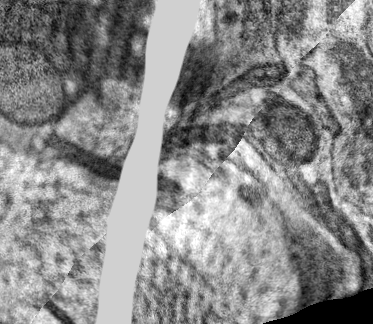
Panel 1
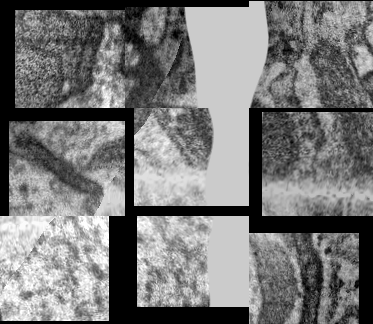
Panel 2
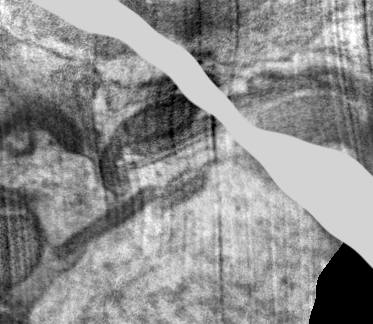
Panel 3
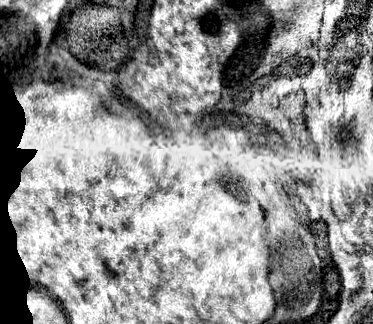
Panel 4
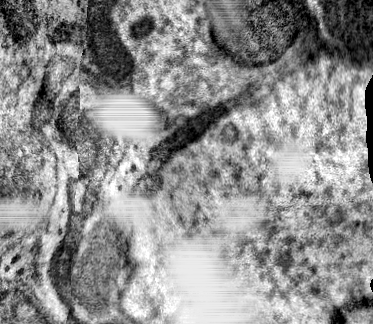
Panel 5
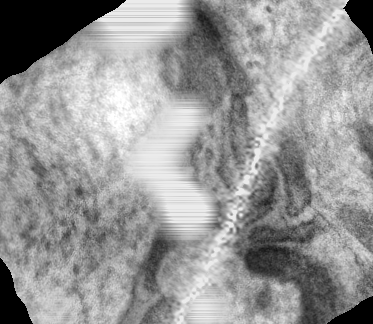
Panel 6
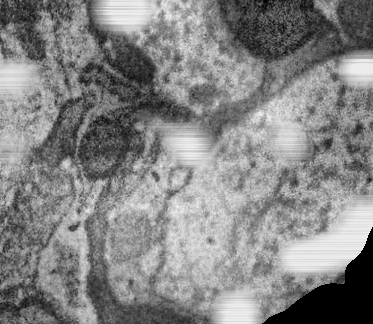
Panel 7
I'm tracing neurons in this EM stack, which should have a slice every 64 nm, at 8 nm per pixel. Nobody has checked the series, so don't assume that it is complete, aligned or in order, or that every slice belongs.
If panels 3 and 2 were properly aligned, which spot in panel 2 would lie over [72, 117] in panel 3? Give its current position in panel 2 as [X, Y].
[186, 60]

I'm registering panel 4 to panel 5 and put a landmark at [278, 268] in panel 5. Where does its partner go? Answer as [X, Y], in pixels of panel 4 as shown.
[105, 267]

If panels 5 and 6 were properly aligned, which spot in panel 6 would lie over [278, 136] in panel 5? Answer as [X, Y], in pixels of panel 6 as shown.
[108, 262]

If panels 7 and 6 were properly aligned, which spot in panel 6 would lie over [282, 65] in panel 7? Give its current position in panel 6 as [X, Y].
[147, 304]

